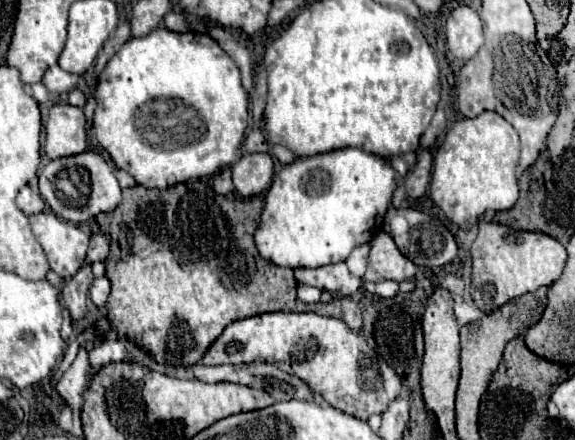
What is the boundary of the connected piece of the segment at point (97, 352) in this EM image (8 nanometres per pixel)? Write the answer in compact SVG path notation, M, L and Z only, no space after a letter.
M101 337L93 349L89 351L89 371L87 371L87 379L91 379L91 375L95 375L103 365L113 363L113 361L129 361L129 363L139 363L139 359L135 357L135 351L143 353L145 357L153 359L147 347L141 347L133 341L127 339L109 339L109 337Z

